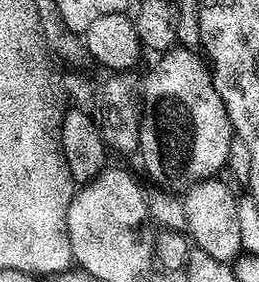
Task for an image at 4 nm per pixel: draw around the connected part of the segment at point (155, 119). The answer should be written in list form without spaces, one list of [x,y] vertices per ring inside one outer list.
[[[172,48],[156,58],[143,86],[141,82],[137,154],[143,157],[143,166],[156,187],[179,192],[195,182],[216,177],[218,170],[227,166],[233,131],[211,79],[210,65],[194,49]]]

